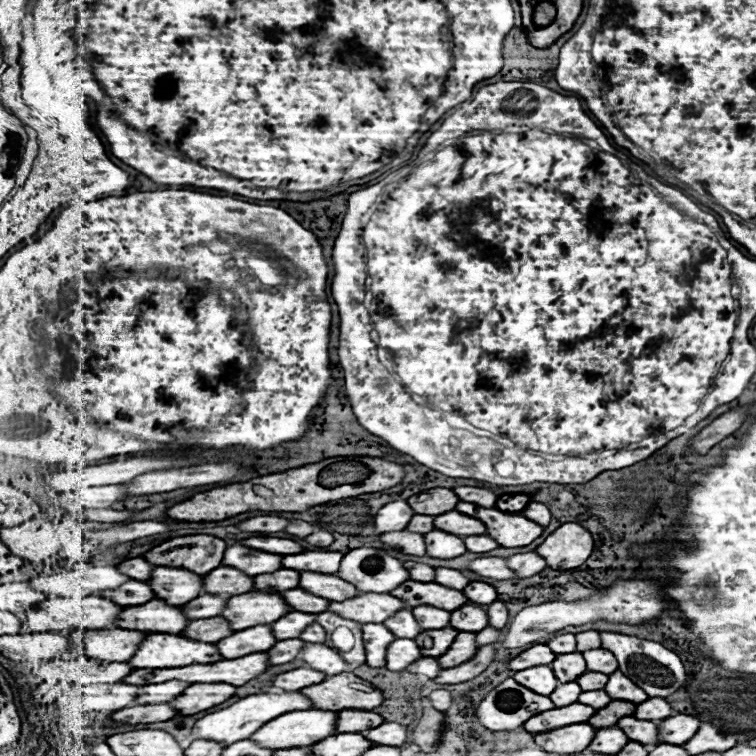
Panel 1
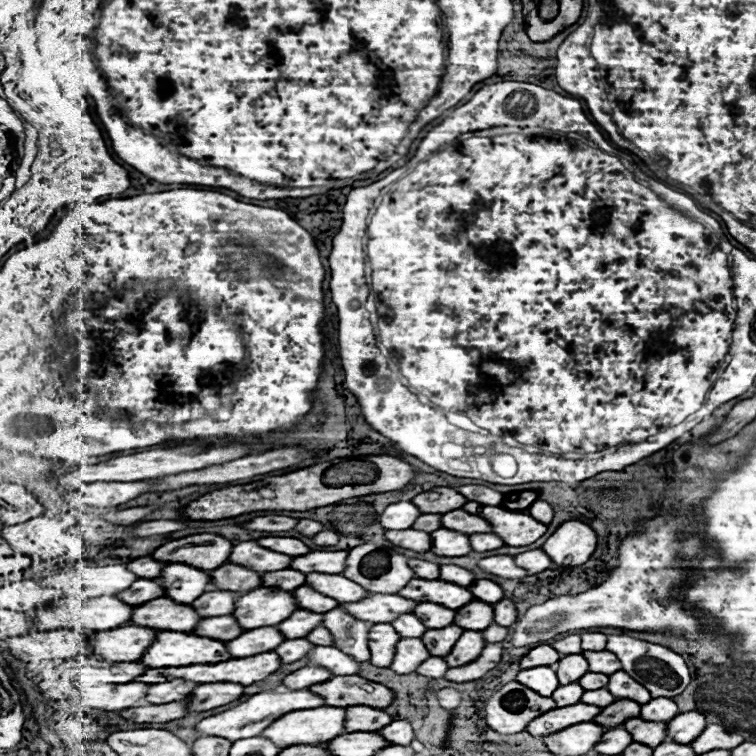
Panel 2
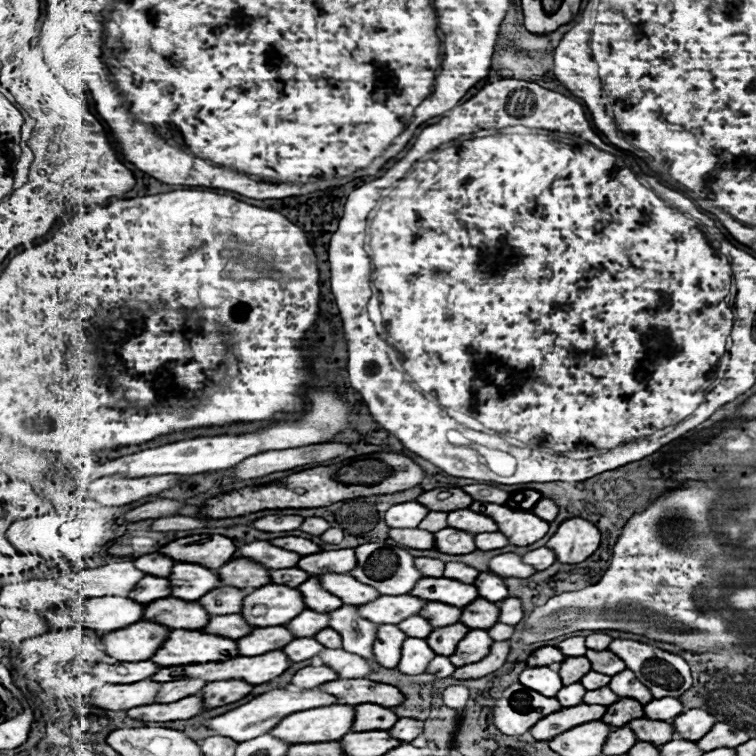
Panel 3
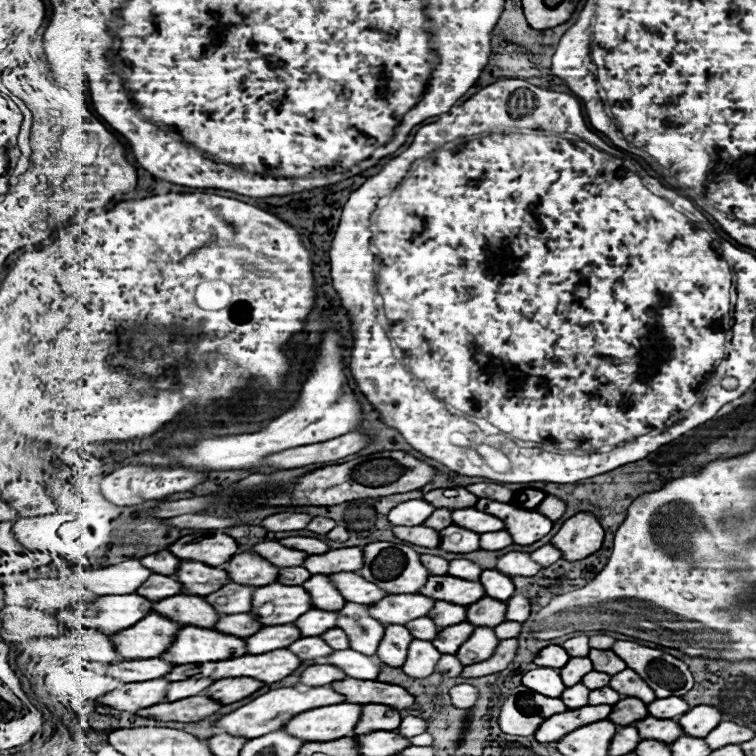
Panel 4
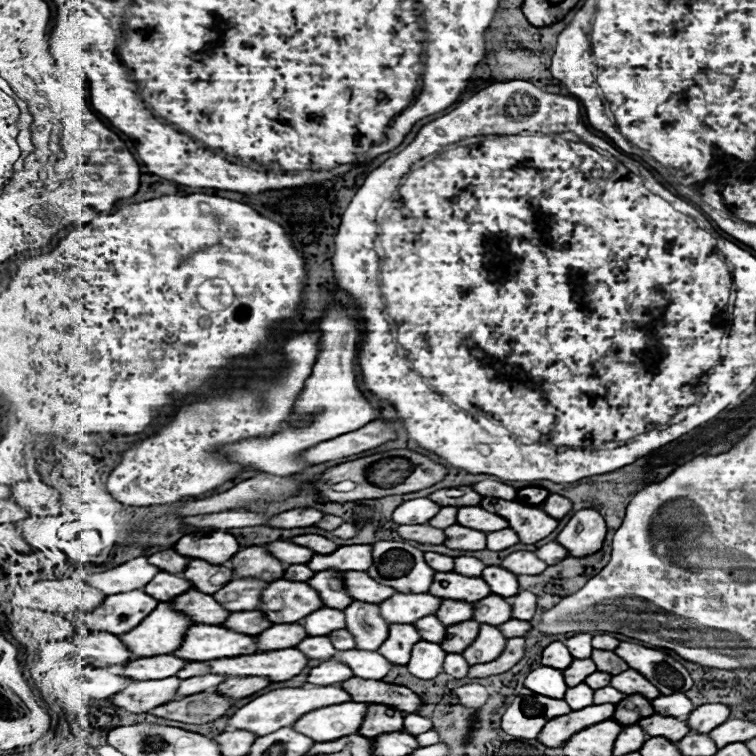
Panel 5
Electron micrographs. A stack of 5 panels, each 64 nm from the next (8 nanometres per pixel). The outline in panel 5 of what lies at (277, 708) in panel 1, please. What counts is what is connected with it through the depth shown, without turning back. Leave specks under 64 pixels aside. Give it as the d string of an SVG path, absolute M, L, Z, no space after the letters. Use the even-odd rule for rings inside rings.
M326 686L320 690L294 690L294 688L272 690L264 696L258 696L244 708L240 708L230 718L228 730L248 730L254 732L256 736L264 736L264 732L276 732L276 728L294 724L296 720L300 720L300 716L304 716L304 712L312 712L314 708L324 708L324 704L342 704L344 700L352 700L352 698L340 686Z

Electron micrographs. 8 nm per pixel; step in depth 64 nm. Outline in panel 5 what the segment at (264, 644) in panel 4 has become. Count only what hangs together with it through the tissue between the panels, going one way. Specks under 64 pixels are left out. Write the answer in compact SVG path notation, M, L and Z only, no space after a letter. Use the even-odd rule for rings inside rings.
M274 624L268 630L264 630L262 634L258 634L258 648L260 652L268 650L268 648L292 648L296 644L300 644L300 640L304 640L306 628L304 624Z

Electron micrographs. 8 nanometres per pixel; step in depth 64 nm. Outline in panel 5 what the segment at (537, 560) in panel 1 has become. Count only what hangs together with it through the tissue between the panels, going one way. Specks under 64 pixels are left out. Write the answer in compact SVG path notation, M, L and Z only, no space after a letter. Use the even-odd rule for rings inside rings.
M548 542L546 546L538 548L536 554L538 554L548 566L552 566L552 564L564 560L564 558L568 556L568 550L566 550L562 544L558 544L558 542Z

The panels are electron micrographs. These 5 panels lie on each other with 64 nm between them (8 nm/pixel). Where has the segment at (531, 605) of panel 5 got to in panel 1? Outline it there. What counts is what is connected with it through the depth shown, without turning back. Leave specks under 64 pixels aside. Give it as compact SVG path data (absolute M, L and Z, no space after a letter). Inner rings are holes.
M492 602L488 606L488 626L492 628L504 628L508 622L508 610L506 610L506 602Z

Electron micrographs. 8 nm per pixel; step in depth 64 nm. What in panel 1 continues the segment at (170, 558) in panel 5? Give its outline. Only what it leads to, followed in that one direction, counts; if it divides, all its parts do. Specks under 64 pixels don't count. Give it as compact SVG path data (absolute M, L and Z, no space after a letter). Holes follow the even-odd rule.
M132 558L132 560L124 560L122 564L118 564L118 570L122 574L128 574L134 580L148 580L150 574L154 572L154 564L148 564L148 560L144 558Z

